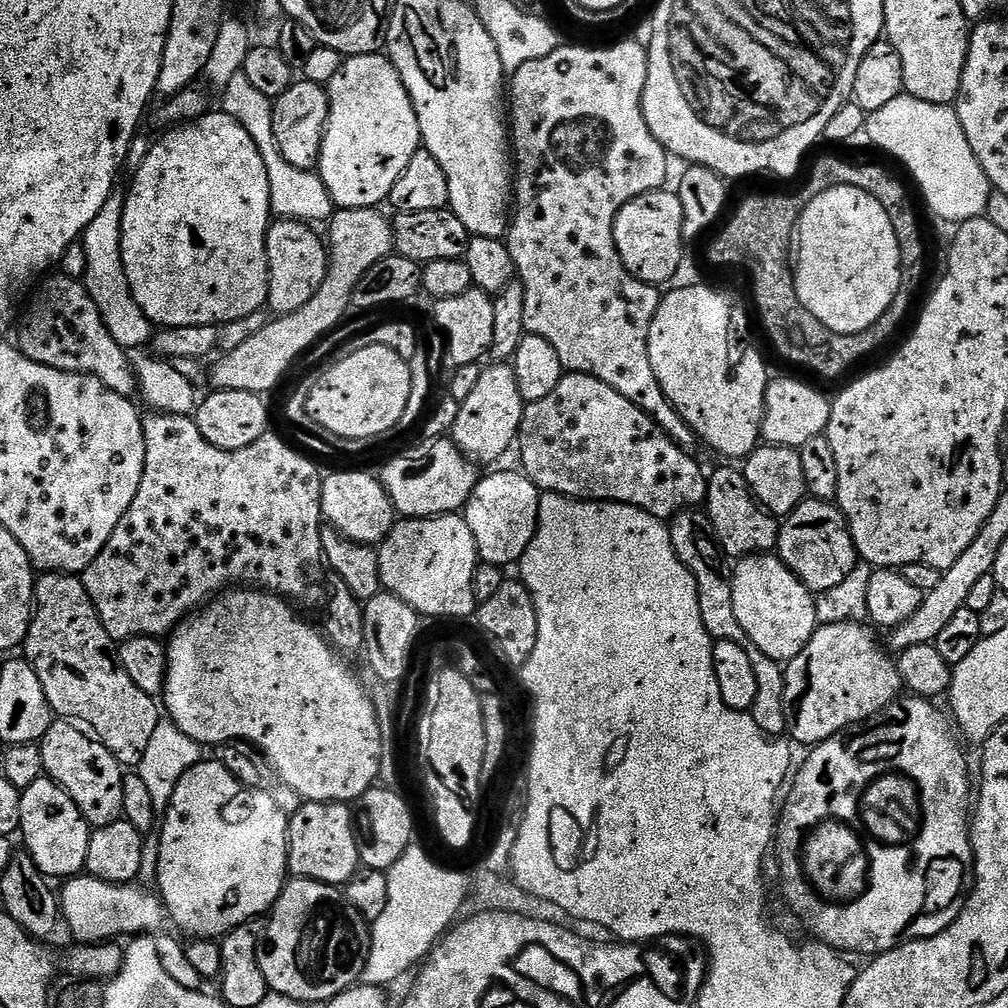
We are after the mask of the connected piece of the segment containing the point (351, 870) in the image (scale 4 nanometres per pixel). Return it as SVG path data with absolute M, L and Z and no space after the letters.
M309 800L301 803L297 812L291 813L288 822L288 871L293 877L344 886L361 867L360 841L356 835L354 812L348 804L327 804Z

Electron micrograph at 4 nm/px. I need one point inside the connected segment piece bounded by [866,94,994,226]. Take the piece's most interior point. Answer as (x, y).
(927, 137)

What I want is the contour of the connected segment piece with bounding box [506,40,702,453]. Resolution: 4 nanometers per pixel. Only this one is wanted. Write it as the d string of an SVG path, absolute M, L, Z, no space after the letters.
M624 40L621 44L610 45L609 48L559 46L544 58L526 62L521 69L510 76L510 147L514 153L514 211L510 216L506 243L516 263L519 283L524 285L526 294L525 333L546 338L546 342L550 342L550 346L558 350L558 358L562 358L565 373L581 372L606 382L606 386L614 386L614 390L618 390L622 398L634 402L634 406L645 412L683 452L695 453L696 447L701 447L702 444L700 437L694 434L694 430L690 430L690 426L678 414L678 410L674 410L666 394L662 394L662 386L658 386L654 378L654 366L650 366L648 349L650 322L660 305L661 289L651 284L644 284L641 280L635 280L626 270L614 242L614 222L622 206L626 206L626 202L647 192L661 191L668 180L670 153L660 145L658 138L654 138L644 117L644 87L647 73L647 47L641 41L639 44L636 40Z

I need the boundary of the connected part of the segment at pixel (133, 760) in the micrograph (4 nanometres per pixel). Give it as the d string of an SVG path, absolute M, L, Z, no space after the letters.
M45 572L35 581L34 611L22 652L38 674L53 713L91 730L125 769L139 769L142 754L146 754L146 746L162 719L162 708L153 696L138 690L130 674L122 670L117 645L106 634L106 626L102 626L79 575Z

